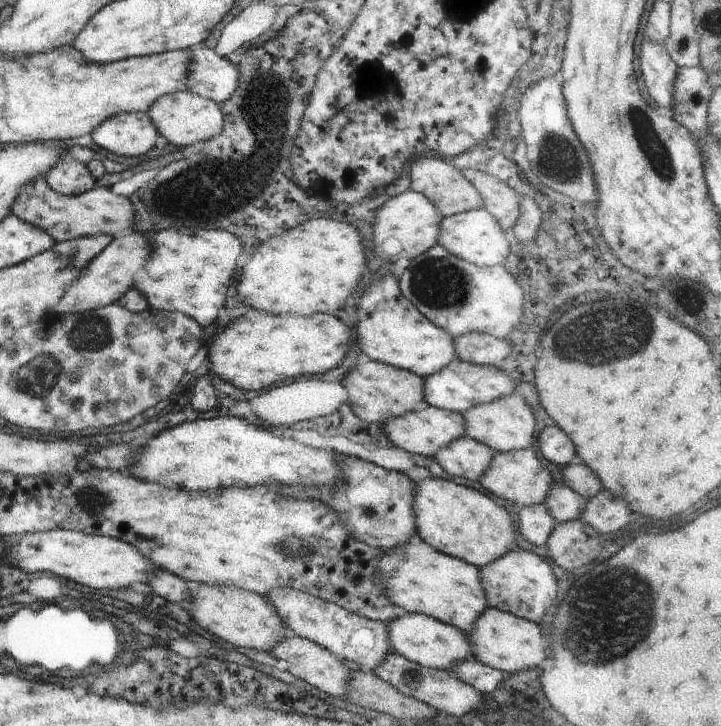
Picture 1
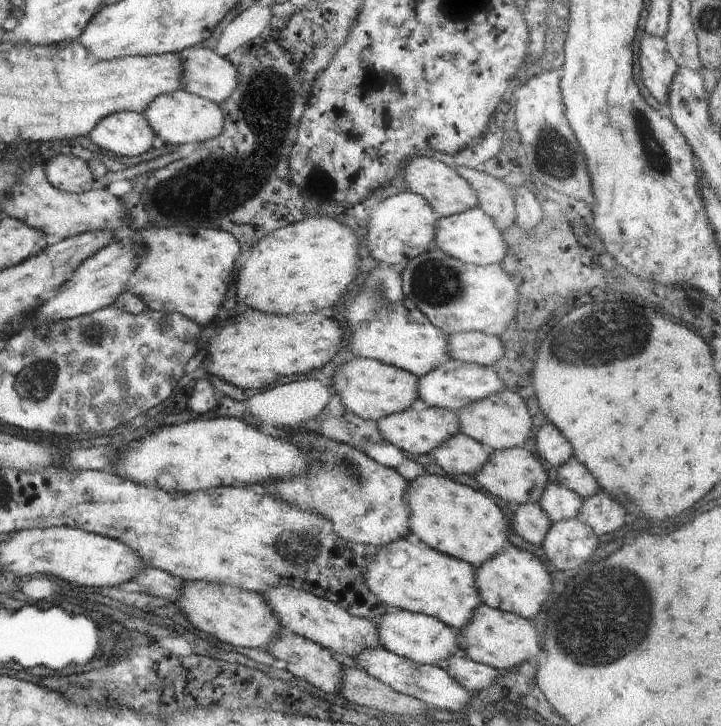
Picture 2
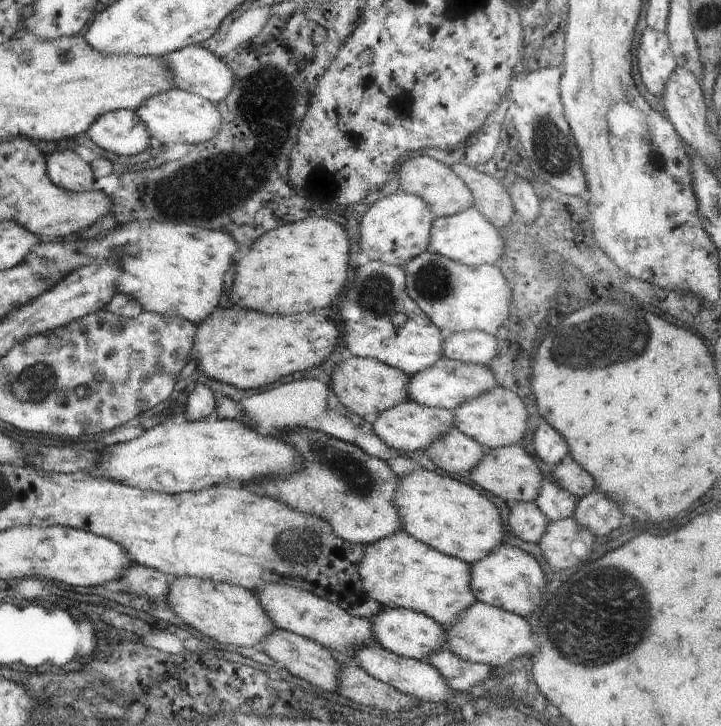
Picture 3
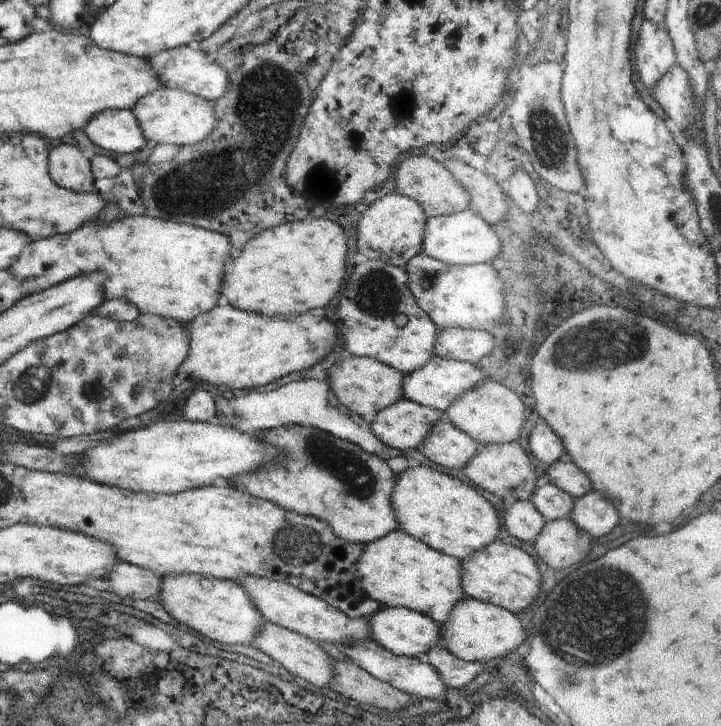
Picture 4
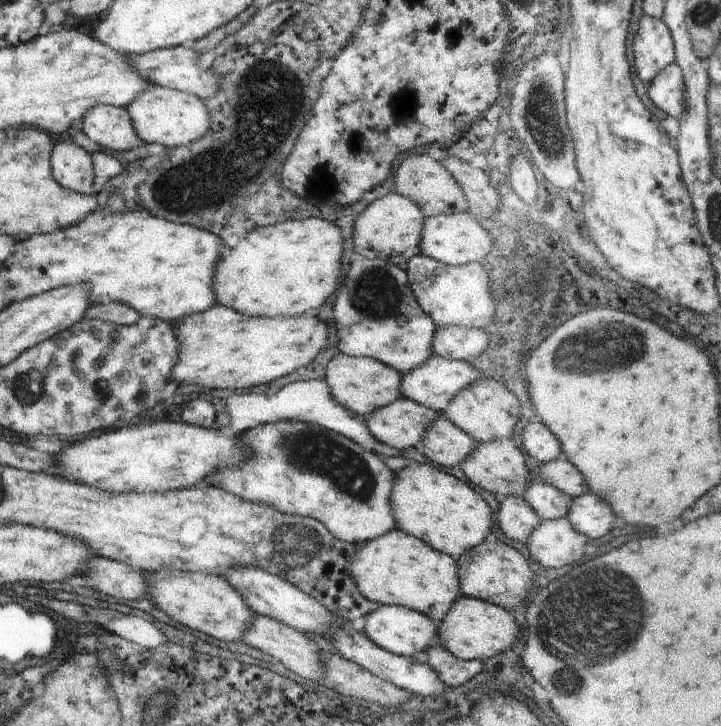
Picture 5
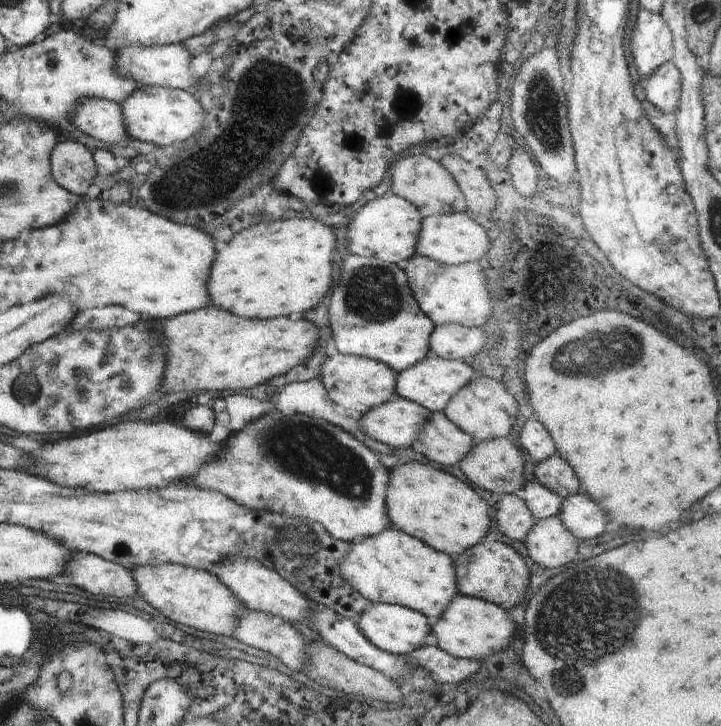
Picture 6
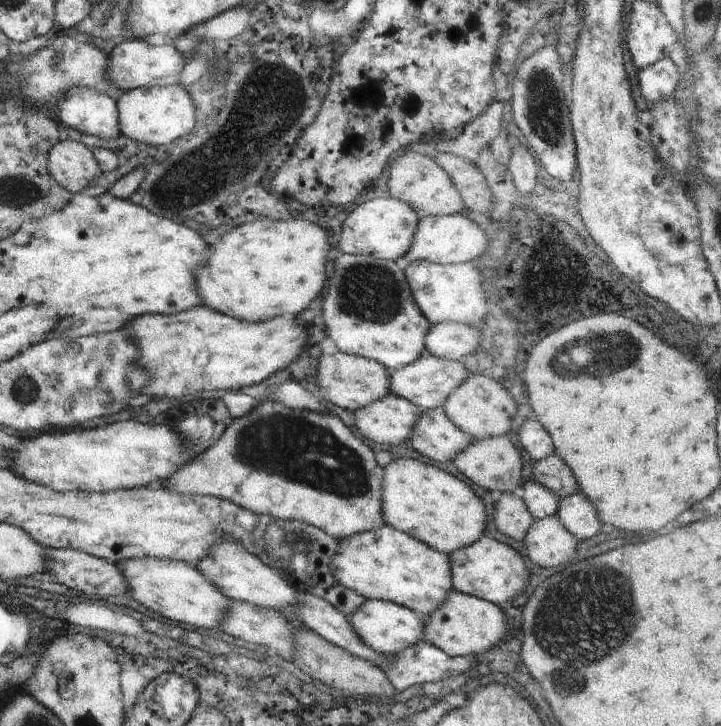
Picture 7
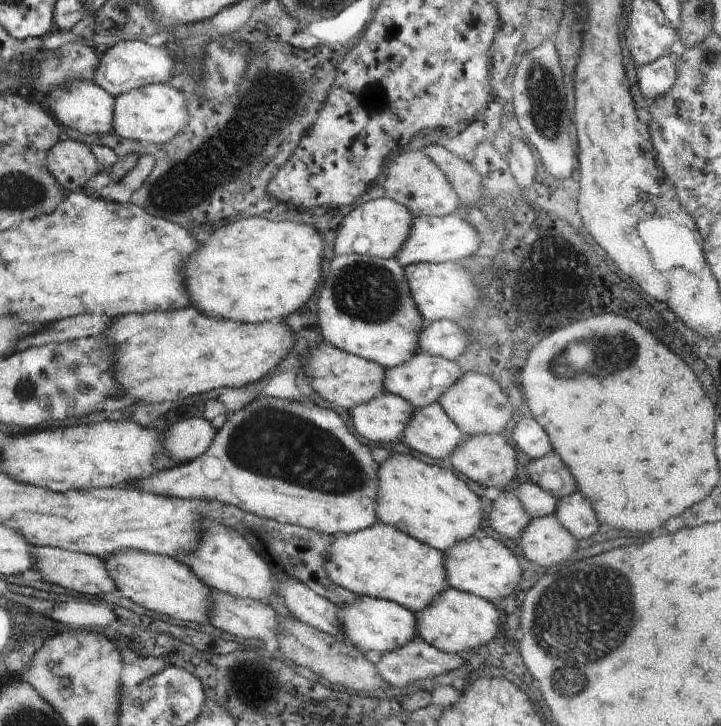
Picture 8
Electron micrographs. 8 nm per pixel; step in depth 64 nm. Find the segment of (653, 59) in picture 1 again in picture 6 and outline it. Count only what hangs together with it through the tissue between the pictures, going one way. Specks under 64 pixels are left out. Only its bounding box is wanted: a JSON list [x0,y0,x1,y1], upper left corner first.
[630,5,673,78]

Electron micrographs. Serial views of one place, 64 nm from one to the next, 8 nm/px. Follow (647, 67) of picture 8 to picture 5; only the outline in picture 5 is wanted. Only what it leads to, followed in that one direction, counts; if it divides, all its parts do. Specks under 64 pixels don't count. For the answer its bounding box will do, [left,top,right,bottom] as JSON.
[647,62,685,120]

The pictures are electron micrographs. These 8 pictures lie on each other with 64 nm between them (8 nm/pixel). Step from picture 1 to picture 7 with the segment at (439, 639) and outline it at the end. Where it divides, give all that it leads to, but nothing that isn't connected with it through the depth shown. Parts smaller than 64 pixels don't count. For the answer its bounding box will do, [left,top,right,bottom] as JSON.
[348,599,425,657]

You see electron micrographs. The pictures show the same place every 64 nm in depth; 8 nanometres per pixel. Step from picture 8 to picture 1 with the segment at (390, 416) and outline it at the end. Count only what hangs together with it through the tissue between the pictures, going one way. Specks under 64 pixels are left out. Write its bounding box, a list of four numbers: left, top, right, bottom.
[382,404,465,457]

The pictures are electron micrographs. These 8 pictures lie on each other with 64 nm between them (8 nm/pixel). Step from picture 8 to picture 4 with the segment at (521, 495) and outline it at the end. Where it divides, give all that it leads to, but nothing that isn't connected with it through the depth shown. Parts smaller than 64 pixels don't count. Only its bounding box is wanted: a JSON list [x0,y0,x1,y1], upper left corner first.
[531,480,575,522]

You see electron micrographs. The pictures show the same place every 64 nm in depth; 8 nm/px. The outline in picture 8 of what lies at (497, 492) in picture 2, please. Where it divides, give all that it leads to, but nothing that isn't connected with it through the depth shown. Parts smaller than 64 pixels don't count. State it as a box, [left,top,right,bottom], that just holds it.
[449,433,516,490]

